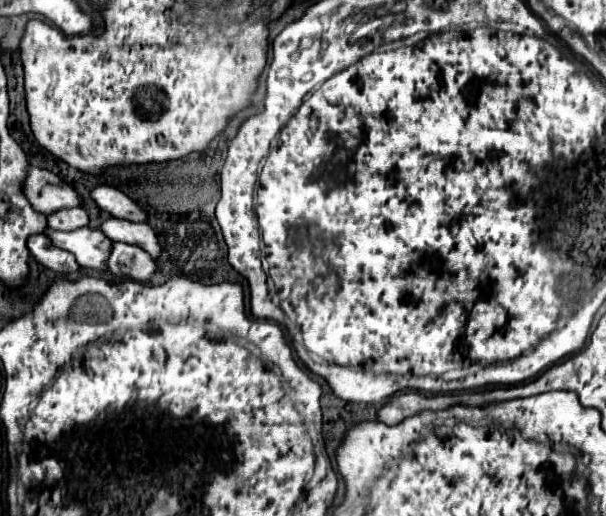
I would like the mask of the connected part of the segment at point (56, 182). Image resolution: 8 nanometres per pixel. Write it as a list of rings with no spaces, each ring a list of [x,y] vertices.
[[[28,165],[28,173],[22,181],[22,193],[32,203],[32,207],[44,215],[64,207],[80,205],[80,199],[70,185],[66,185],[52,171],[34,165]]]

